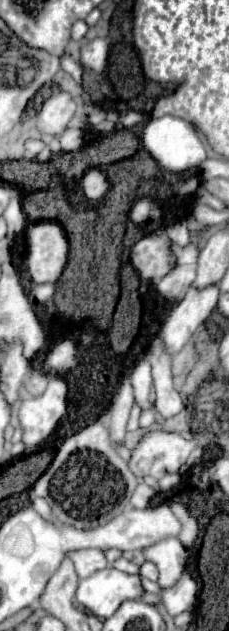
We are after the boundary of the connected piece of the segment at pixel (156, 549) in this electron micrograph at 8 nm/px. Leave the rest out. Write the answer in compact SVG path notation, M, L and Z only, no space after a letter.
M163 538L147 548L143 548L145 560L153 562L159 570L159 586L167 588L173 586L179 580L179 574L183 574L189 552L179 542L179 538Z

